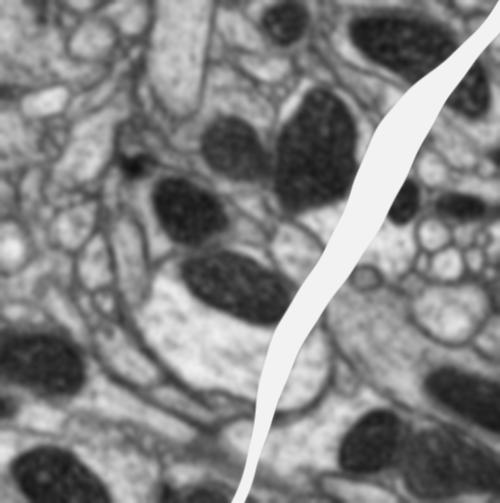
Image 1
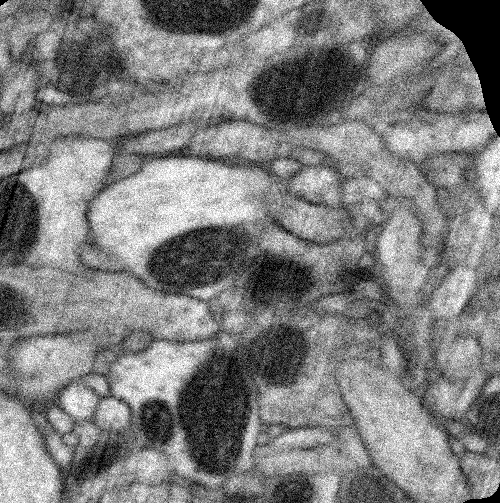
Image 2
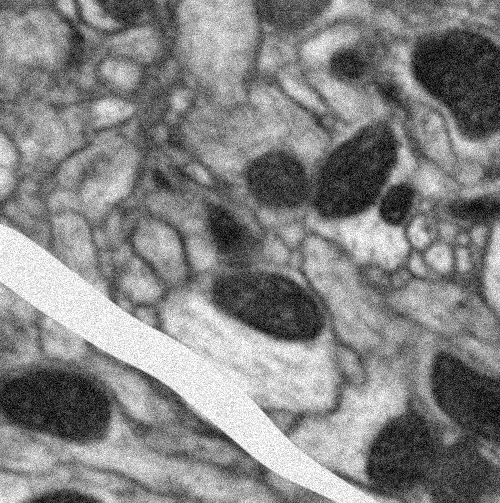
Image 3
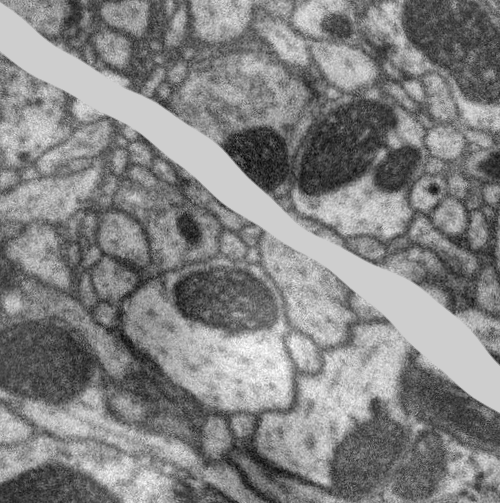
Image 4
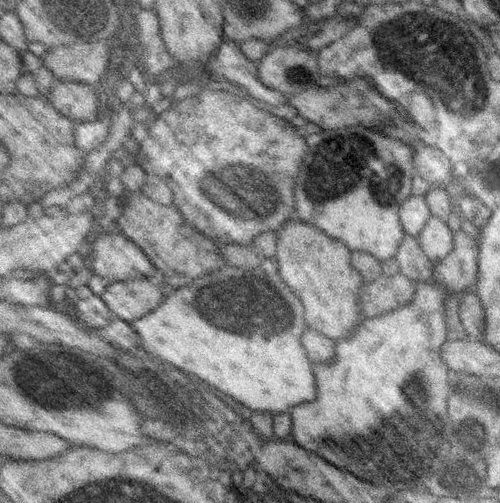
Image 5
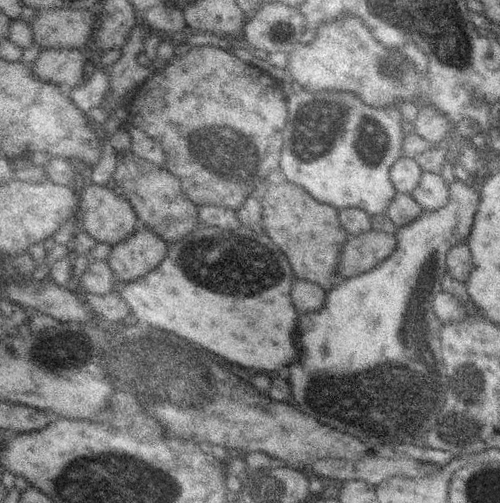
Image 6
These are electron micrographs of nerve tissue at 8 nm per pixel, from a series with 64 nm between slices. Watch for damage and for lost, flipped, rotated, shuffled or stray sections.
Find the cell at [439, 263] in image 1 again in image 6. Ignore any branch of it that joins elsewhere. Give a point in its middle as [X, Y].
[432, 193]

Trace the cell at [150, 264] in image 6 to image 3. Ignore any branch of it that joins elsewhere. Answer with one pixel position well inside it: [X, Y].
[144, 287]

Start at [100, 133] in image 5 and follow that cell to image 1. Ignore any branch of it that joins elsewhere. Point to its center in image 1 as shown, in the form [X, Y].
[44, 103]

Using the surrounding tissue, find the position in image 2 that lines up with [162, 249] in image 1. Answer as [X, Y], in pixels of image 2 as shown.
[266, 237]

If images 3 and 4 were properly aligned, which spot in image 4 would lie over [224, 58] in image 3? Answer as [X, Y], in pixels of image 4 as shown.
[220, 27]

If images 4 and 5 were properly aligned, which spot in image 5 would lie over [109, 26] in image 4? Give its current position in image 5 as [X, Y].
[70, 74]

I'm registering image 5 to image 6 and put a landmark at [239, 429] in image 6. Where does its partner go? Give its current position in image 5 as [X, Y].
[248, 462]

